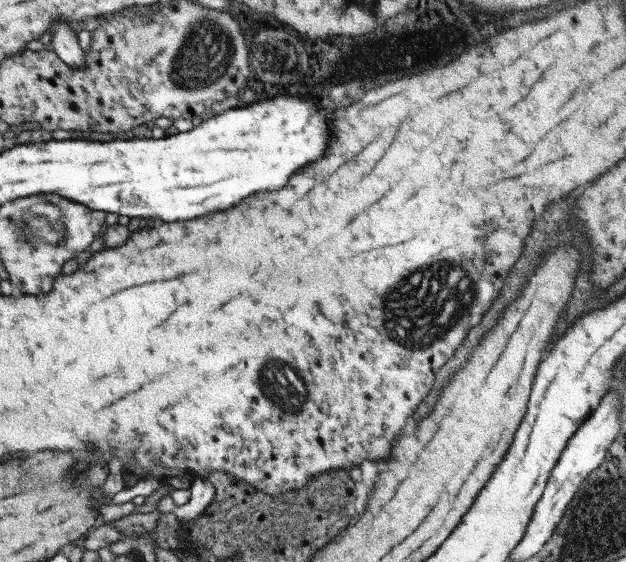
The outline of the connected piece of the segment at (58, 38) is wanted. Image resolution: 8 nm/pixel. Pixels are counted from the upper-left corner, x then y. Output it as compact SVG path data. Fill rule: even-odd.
M54 20L49 27L49 47L68 67L79 68L83 66L84 51L78 43L77 35L73 32L72 23Z

